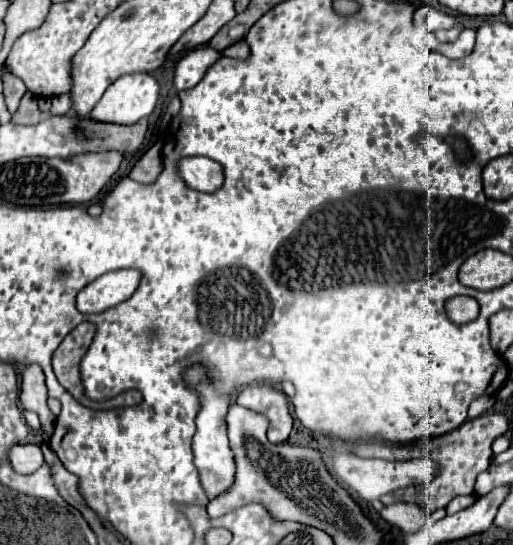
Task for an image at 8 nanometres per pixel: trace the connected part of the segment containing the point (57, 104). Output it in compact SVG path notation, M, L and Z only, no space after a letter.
M62 94L62 96L58 96L58 98L52 100L50 114L54 114L54 116L64 116L66 112L70 112L70 96L68 96L68 94Z

